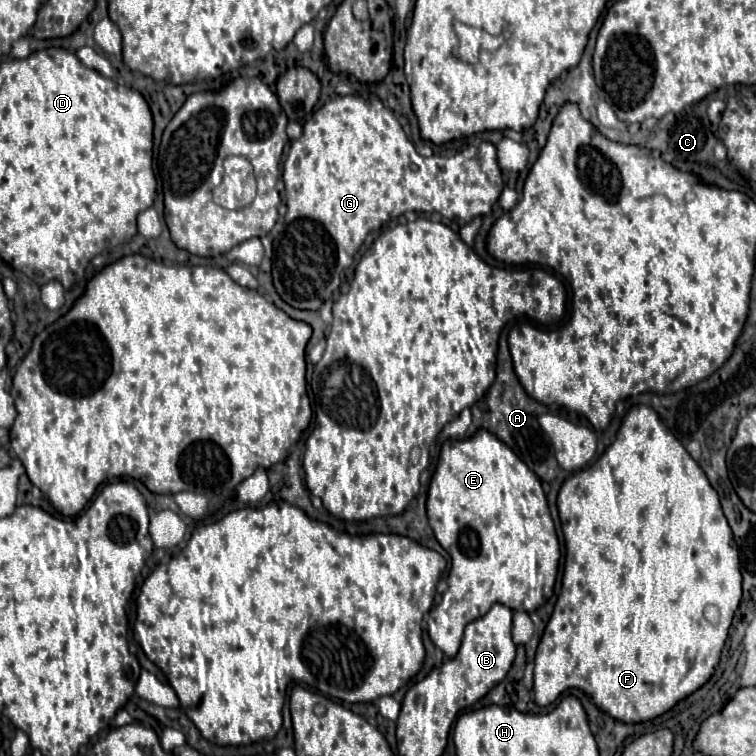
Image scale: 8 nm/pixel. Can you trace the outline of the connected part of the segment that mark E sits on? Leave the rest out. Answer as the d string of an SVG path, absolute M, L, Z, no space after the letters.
M480 429L470 439L452 439L442 445L426 505L434 537L452 559L452 567L446 579L448 591L444 593L442 603L428 613L428 635L448 659L454 659L462 643L464 627L484 617L494 603L502 601L502 605L512 611L534 613L554 595L560 543L538 477L526 467L524 461L516 457L512 449L508 449L504 443L500 443L500 439L496 439L496 435L484 429Z

